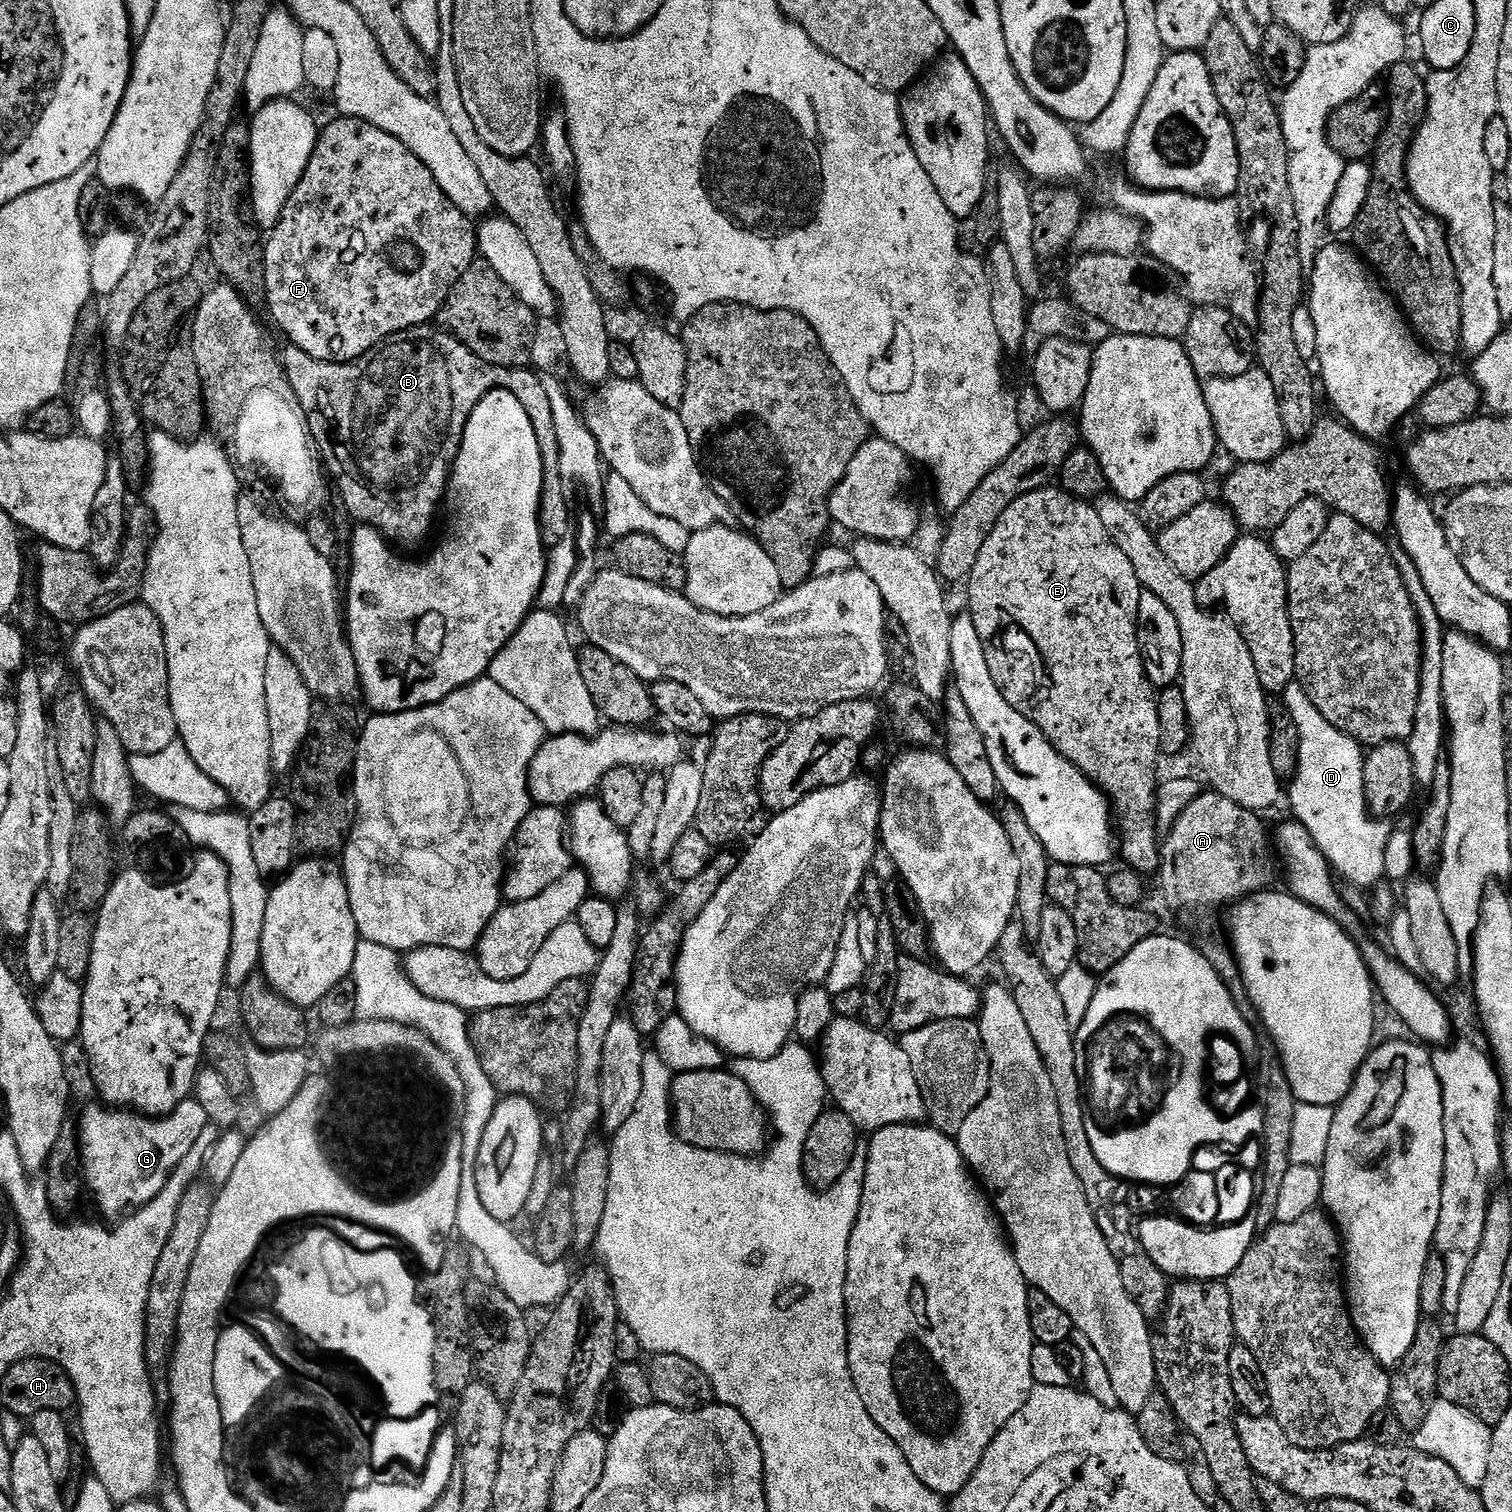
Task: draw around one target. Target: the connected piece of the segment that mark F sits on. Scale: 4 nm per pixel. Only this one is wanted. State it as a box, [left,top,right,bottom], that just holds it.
[264,116,478,364]

